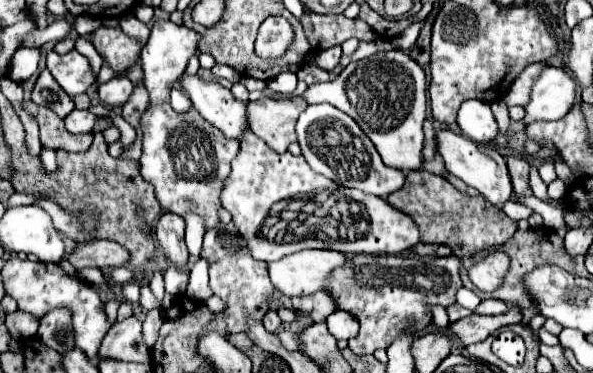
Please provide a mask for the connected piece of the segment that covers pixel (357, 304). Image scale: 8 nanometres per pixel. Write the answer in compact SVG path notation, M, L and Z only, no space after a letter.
M357 254L345 262L345 268L333 272L333 280L329 280L323 290L329 290L337 310L345 310L359 320L359 336L349 340L349 350L363 356L373 354L379 348L389 348L389 344L405 330L413 330L415 334L423 332L431 324L433 306L447 308L455 304L455 292L461 288L459 268L461 260L457 256L429 256L429 260L421 260Z

